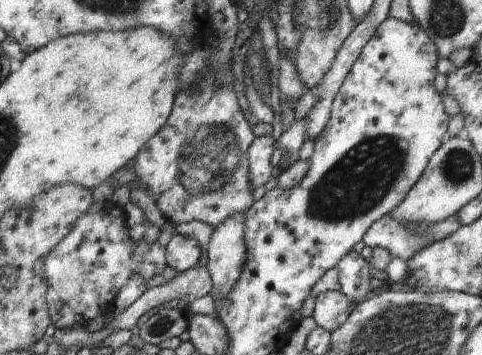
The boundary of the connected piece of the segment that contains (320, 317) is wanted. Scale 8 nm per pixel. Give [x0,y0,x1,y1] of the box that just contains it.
[312,291,353,333]

